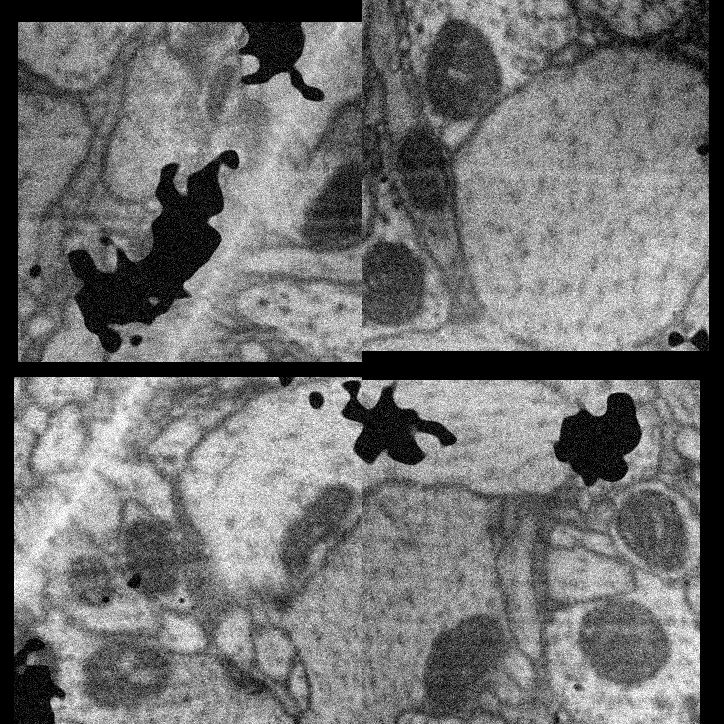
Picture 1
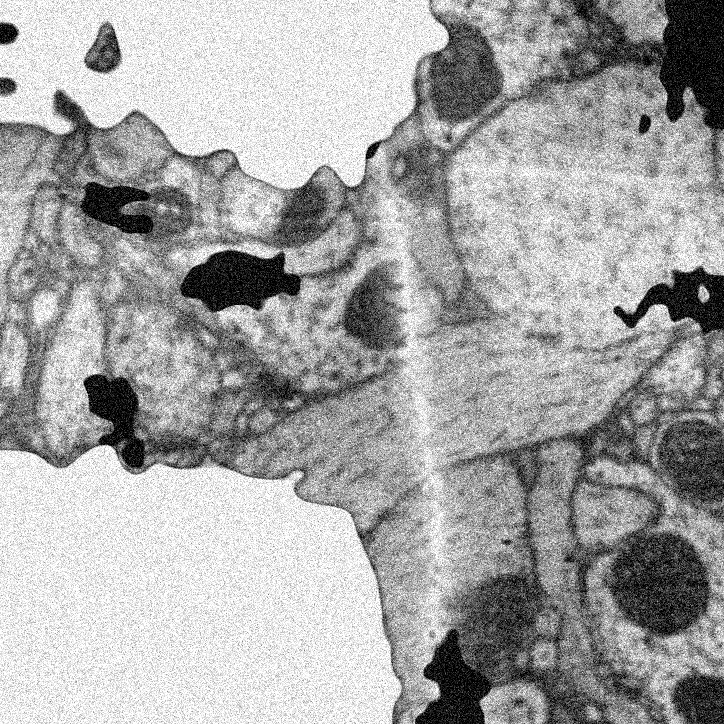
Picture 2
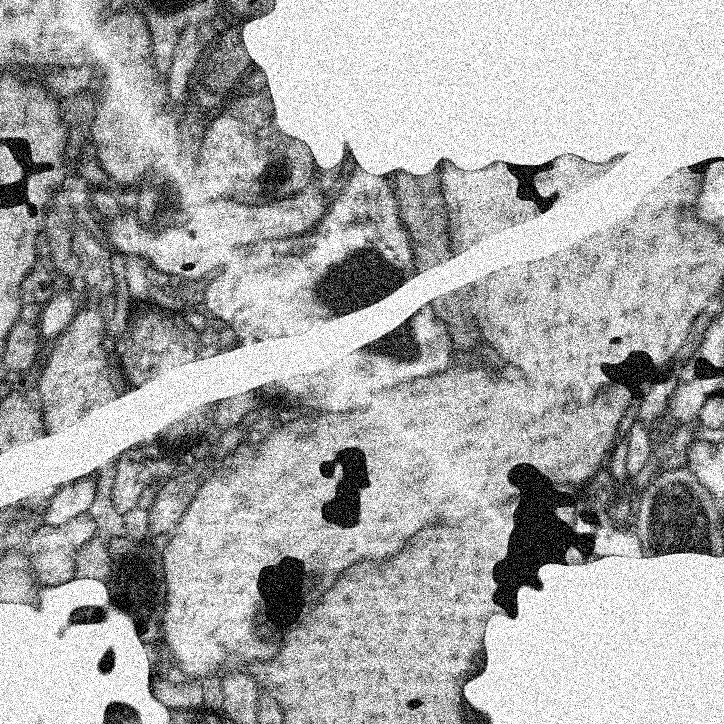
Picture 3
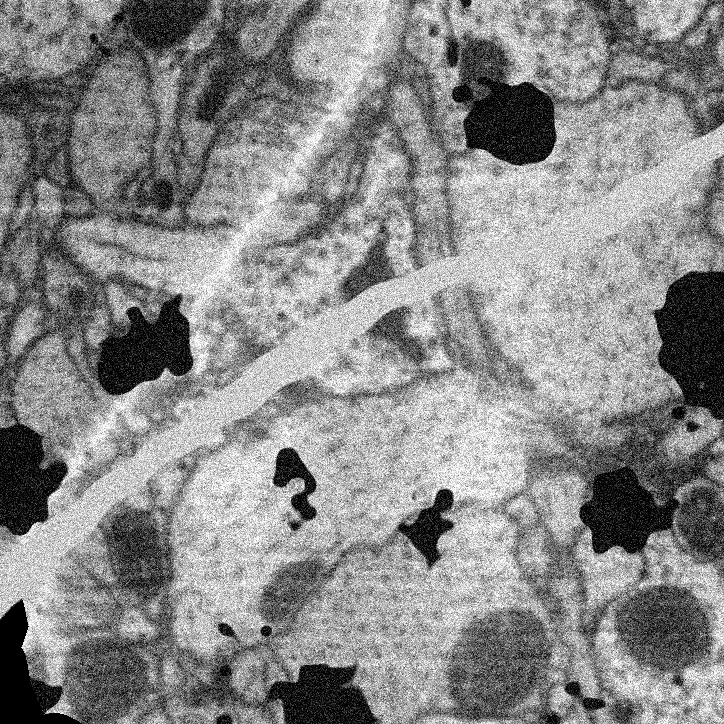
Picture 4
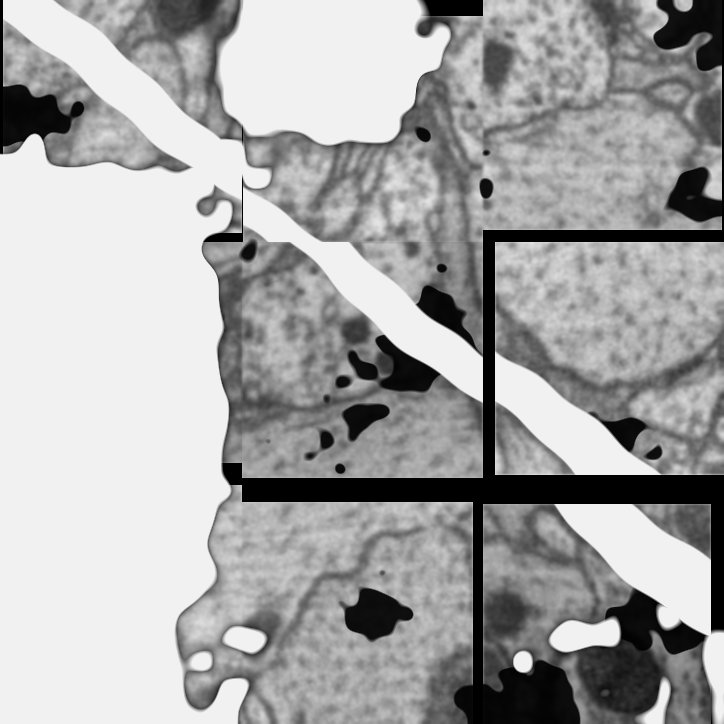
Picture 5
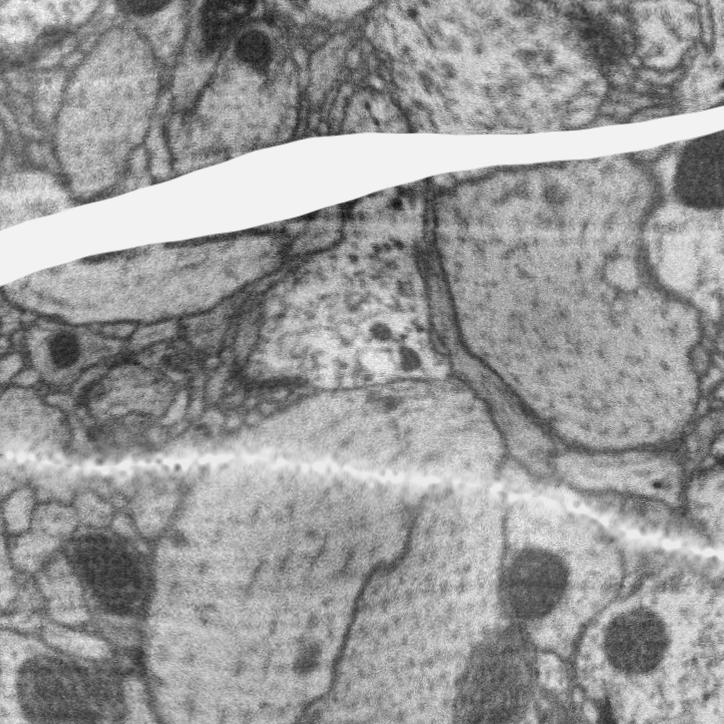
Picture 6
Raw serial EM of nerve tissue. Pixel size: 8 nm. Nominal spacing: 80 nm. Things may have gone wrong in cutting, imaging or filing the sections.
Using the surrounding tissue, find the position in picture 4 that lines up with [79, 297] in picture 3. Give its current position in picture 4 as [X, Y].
[51, 304]

